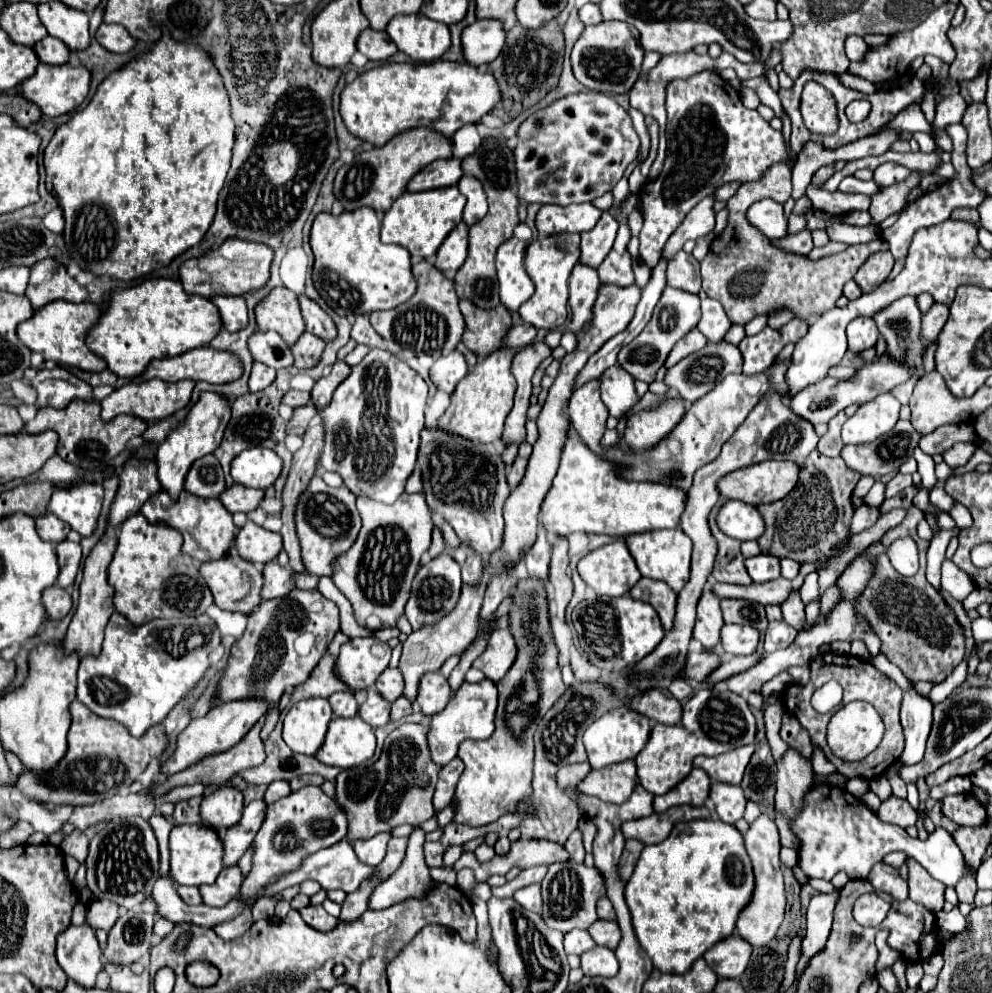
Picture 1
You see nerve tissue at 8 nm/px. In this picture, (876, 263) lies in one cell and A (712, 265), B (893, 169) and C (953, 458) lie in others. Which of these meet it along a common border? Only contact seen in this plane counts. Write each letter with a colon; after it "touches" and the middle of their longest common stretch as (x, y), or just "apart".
A: touches (867, 258)
B: apart
C: apart

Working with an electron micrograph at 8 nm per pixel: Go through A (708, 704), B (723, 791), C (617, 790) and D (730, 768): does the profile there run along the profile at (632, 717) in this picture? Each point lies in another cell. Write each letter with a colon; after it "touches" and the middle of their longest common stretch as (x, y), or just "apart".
A: touches (646, 743)
B: apart
C: touches (612, 764)
D: apart

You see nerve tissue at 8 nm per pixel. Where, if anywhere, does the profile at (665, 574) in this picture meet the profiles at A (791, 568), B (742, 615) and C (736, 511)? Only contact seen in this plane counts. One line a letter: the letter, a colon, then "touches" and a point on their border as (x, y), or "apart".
A: apart
B: apart
C: apart

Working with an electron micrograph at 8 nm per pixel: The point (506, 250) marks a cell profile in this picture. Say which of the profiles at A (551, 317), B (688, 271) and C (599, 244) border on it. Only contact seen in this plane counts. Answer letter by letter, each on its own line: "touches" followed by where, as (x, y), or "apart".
A: touches (528, 276)
B: apart
C: apart

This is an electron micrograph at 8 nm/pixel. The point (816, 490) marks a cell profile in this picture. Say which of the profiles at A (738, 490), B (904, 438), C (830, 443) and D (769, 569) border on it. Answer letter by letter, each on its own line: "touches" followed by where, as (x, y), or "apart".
A: touches (788, 493)
B: touches (849, 466)
C: touches (826, 455)
D: touches (771, 555)

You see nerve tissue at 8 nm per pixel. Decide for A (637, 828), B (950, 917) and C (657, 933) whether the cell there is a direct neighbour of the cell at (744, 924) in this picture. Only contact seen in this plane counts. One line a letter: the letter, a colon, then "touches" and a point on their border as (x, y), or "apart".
A: apart
B: apart
C: touches (754, 881)

